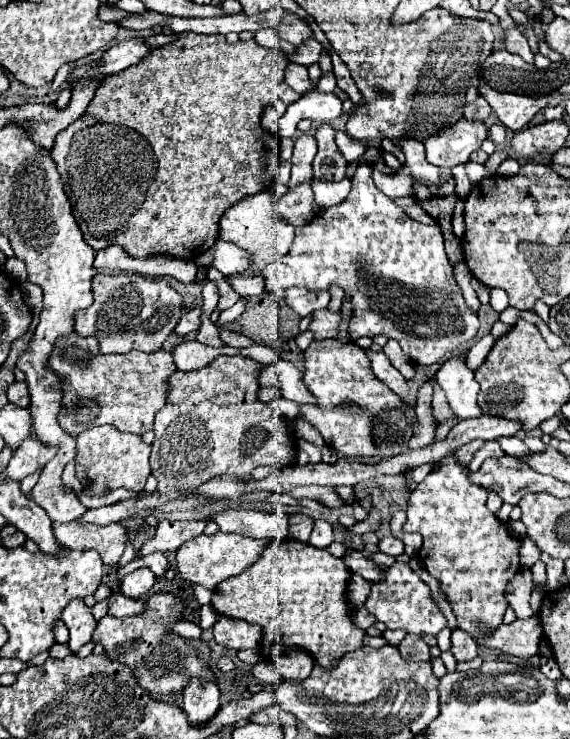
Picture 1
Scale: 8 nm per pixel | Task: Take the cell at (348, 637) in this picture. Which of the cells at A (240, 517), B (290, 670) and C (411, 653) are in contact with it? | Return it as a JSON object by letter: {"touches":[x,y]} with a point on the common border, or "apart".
{"A":{"touches":[279,539]},"B":{"touches":[298,648]},"C":"apart"}

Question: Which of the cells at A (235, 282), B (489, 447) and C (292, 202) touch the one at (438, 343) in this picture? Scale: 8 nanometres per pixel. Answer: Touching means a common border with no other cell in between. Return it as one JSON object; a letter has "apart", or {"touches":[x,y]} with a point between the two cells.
{"A":{"touches":[263,280]},"B":"apart","C":{"touches":[308,220]}}

